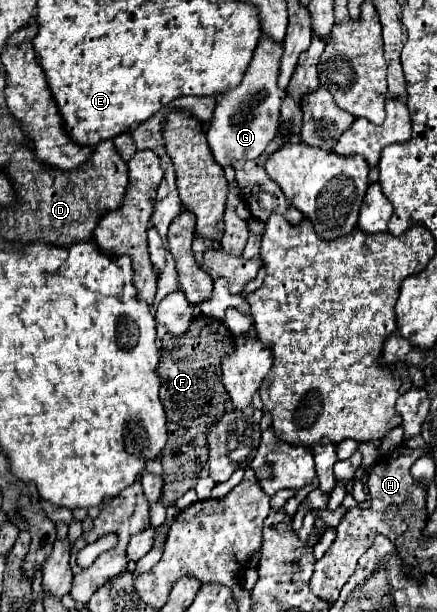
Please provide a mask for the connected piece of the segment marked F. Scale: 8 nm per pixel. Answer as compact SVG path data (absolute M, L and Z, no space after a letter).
M200 314L192 320L188 332L184 334L188 338L182 338L182 342L176 342L170 350L162 350L158 366L158 374L162 378L160 402L166 412L170 434L166 446L160 452L160 460L164 466L164 488L160 504L166 508L172 506L190 488L186 480L198 478L208 462L206 432L214 424L214 420L220 420L228 404L228 392L220 378L220 360L234 350L232 332L218 318Z

